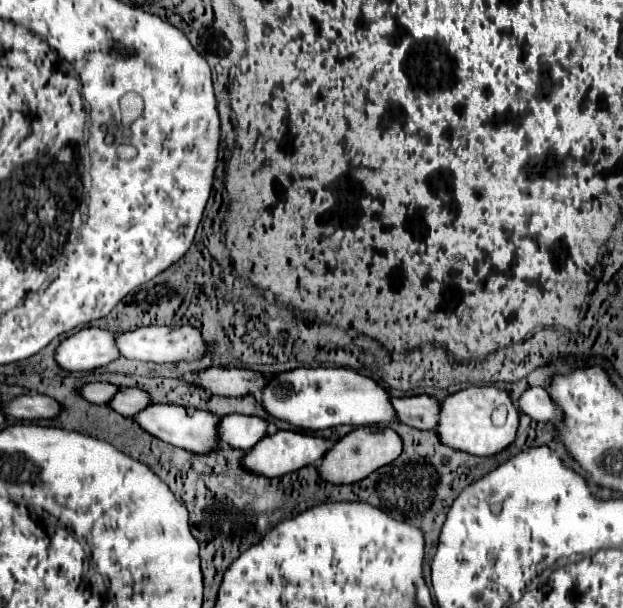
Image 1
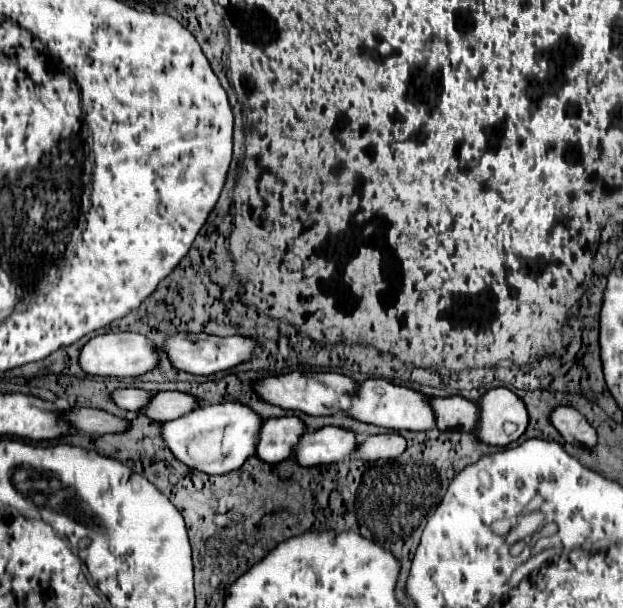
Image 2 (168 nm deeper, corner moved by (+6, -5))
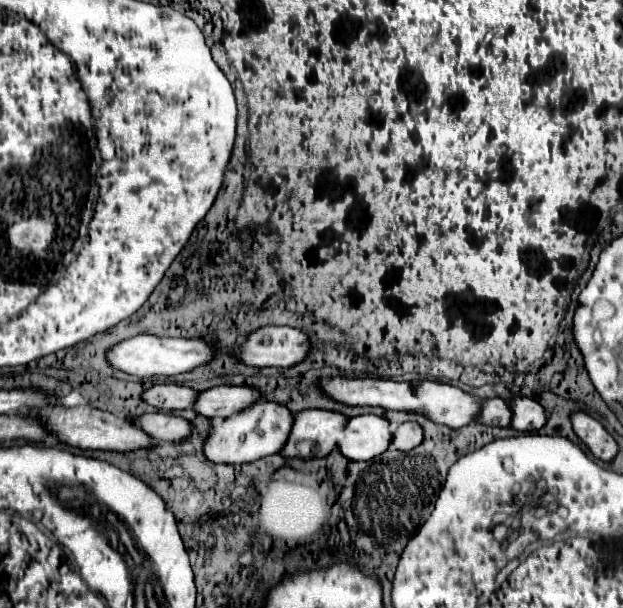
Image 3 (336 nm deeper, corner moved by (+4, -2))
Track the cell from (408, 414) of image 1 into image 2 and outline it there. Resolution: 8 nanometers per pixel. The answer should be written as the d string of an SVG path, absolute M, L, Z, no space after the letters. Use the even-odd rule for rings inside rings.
M460 395L434 399L434 409L438 409L438 429L474 431L478 427L480 405Z

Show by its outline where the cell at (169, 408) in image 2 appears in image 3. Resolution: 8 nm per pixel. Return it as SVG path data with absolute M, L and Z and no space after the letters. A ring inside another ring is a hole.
M214 386L210 390L196 394L196 406L192 410L200 416L214 418L214 416L230 416L252 402L260 400L260 392L246 386Z

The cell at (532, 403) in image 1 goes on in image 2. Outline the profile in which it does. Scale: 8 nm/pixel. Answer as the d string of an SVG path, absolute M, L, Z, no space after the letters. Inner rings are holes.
M556 407L550 415L552 425L560 431L564 441L572 445L580 445L586 449L592 449L598 445L598 435L596 429L588 423L582 413L578 413L574 407Z

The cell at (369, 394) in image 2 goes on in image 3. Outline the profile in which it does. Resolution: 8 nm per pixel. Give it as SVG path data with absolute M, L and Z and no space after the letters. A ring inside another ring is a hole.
M434 380L412 382L412 392L416 394L416 406L410 412L432 418L432 422L440 422L444 426L462 428L472 424L480 410L480 400L476 396L450 384Z

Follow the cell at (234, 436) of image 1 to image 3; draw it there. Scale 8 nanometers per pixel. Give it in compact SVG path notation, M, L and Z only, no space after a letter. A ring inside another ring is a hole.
M302 410L300 414L294 414L288 442L284 444L284 450L280 450L280 454L284 458L294 458L296 452L296 458L310 458L312 446L312 458L328 456L336 448L336 440L344 430L344 424L346 418L338 412ZM298 442L308 442L308 450L300 450Z

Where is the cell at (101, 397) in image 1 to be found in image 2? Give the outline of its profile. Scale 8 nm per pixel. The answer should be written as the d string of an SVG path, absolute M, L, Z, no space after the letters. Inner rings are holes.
M118 389L112 393L112 399L116 405L128 411L142 411L150 403L152 393L144 389Z

